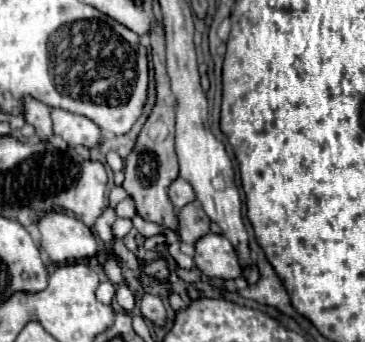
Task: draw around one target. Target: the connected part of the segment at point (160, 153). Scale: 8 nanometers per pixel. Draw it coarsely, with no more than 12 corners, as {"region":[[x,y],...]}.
{"region":[[164,31],[150,33],[156,105],[126,161],[124,189],[146,221],[178,231],[176,97]]}

